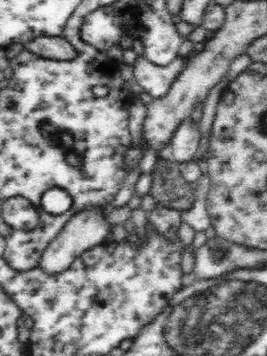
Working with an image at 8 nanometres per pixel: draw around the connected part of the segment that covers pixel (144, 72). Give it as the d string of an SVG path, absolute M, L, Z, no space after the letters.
M139 39L134 40L131 49L137 58L134 65L134 79L140 86L140 91L148 93L152 99L164 98L172 83L182 74L187 66L184 57L174 58L167 66L157 66L149 62L144 54L144 43Z

